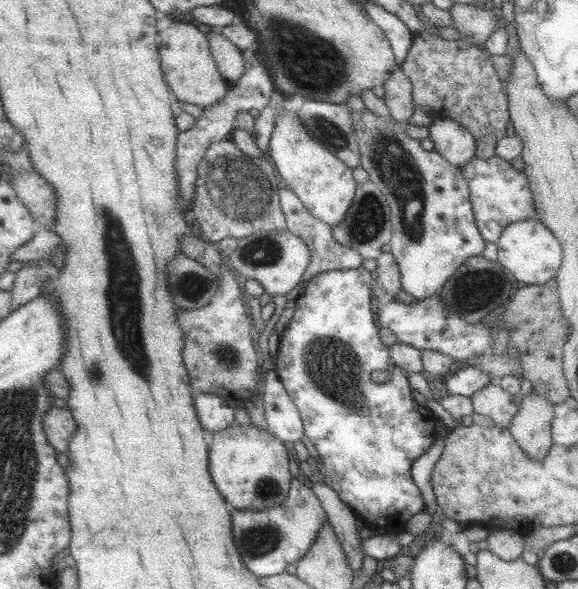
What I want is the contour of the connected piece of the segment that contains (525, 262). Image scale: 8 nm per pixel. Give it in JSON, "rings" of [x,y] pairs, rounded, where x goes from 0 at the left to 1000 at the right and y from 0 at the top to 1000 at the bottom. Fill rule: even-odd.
{"rings":[[[929,368],[891,375],[872,384],[858,419],[858,441],[865,452],[888,465],[889,477],[905,479],[908,484],[939,484],[958,472],[972,440],[967,409]]]}

